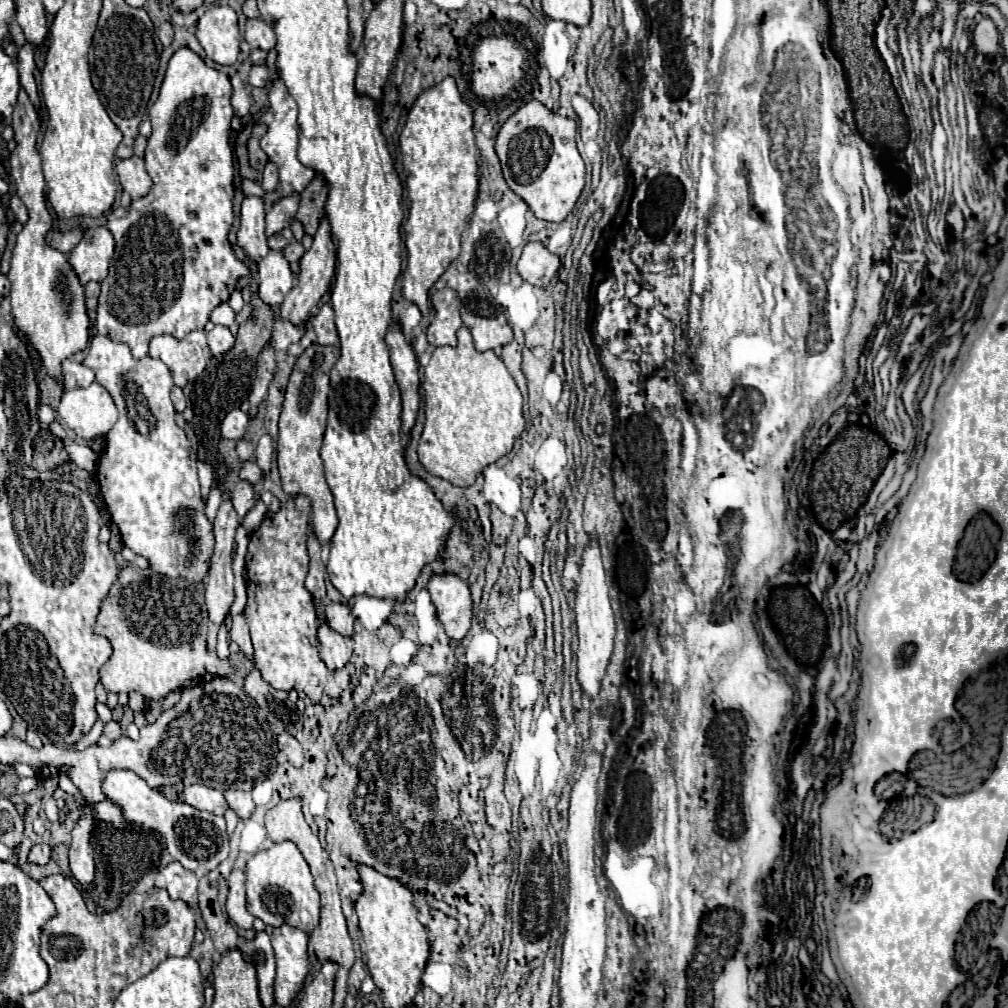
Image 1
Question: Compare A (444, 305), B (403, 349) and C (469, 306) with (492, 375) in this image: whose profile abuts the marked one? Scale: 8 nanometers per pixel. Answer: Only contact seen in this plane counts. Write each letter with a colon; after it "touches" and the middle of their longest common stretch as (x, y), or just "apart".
A: touches (451, 345)
B: touches (420, 377)
C: touches (473, 342)

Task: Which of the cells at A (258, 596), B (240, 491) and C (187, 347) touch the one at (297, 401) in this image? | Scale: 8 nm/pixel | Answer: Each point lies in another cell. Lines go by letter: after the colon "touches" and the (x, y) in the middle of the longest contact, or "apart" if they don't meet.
A: touches (309, 501)
B: apart
C: apart

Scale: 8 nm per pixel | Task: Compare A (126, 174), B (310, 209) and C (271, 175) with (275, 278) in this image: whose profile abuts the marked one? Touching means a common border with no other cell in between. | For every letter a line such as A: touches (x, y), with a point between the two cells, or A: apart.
A: apart
B: apart
C: apart

